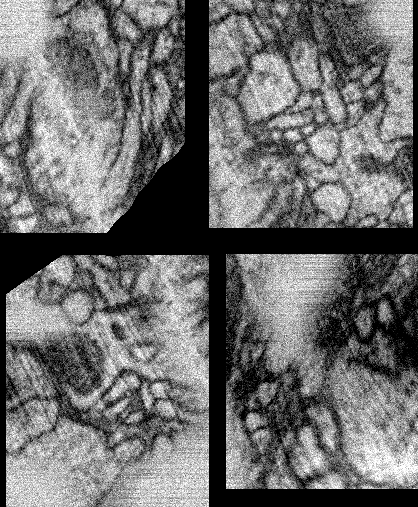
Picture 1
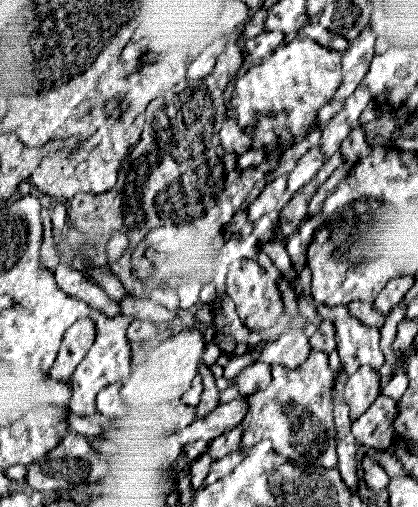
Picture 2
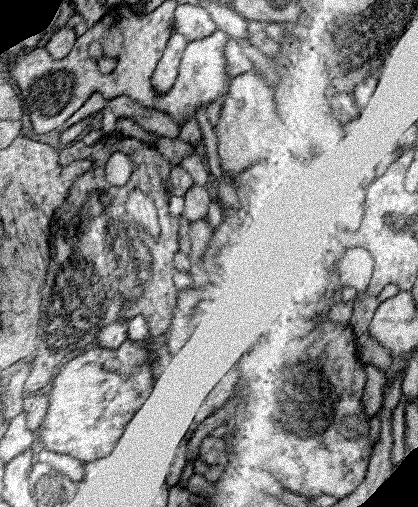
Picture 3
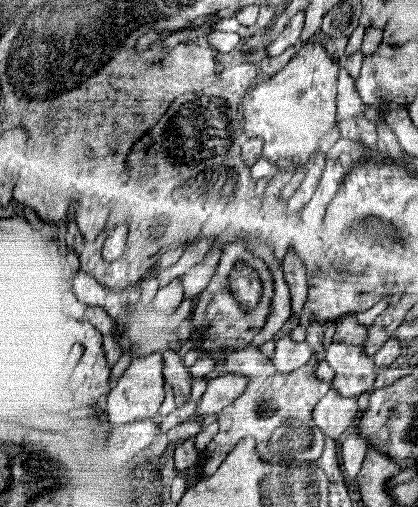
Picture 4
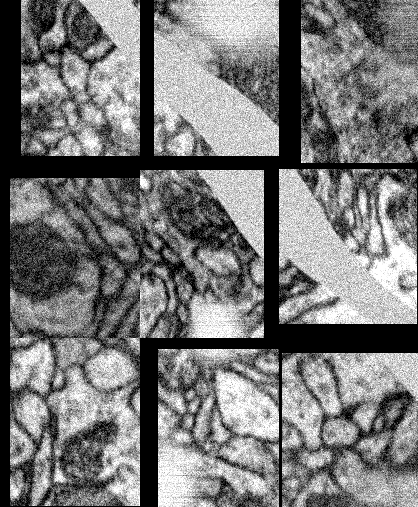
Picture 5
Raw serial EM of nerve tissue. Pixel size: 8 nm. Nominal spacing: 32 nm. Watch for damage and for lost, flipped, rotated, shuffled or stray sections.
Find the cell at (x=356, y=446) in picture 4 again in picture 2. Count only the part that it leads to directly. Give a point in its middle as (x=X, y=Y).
(x=375, y=478)

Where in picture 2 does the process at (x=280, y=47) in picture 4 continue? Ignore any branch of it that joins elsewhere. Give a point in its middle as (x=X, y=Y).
(x=287, y=15)

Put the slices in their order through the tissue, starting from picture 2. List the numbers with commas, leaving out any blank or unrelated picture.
2, 5, 3, 1, 4

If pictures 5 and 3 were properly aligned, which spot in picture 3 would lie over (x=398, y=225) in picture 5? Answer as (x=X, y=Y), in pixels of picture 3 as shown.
(x=65, y=103)

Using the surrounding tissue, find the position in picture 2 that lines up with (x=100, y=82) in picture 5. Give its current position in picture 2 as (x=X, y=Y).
(x=328, y=76)

